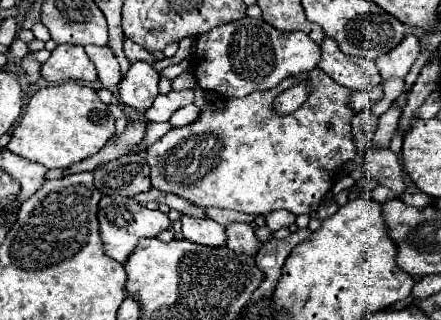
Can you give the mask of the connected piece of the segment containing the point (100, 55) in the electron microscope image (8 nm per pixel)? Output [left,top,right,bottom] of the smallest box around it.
[85,45,121,89]

